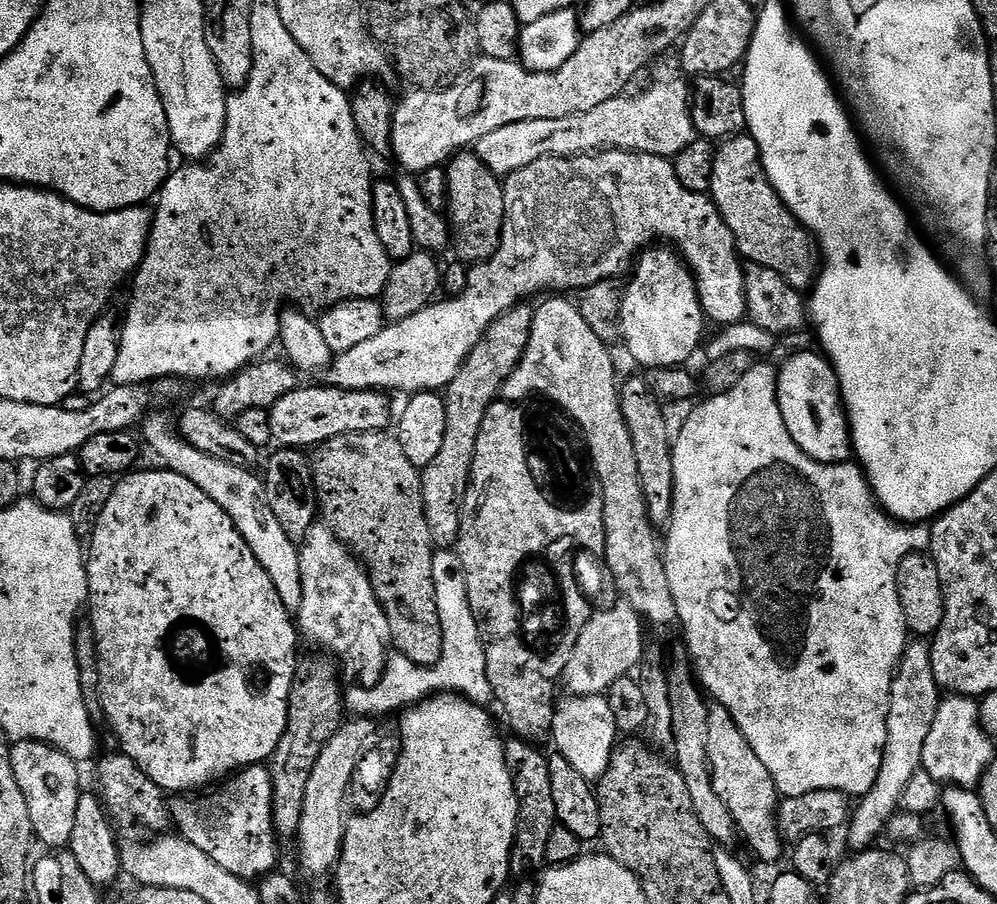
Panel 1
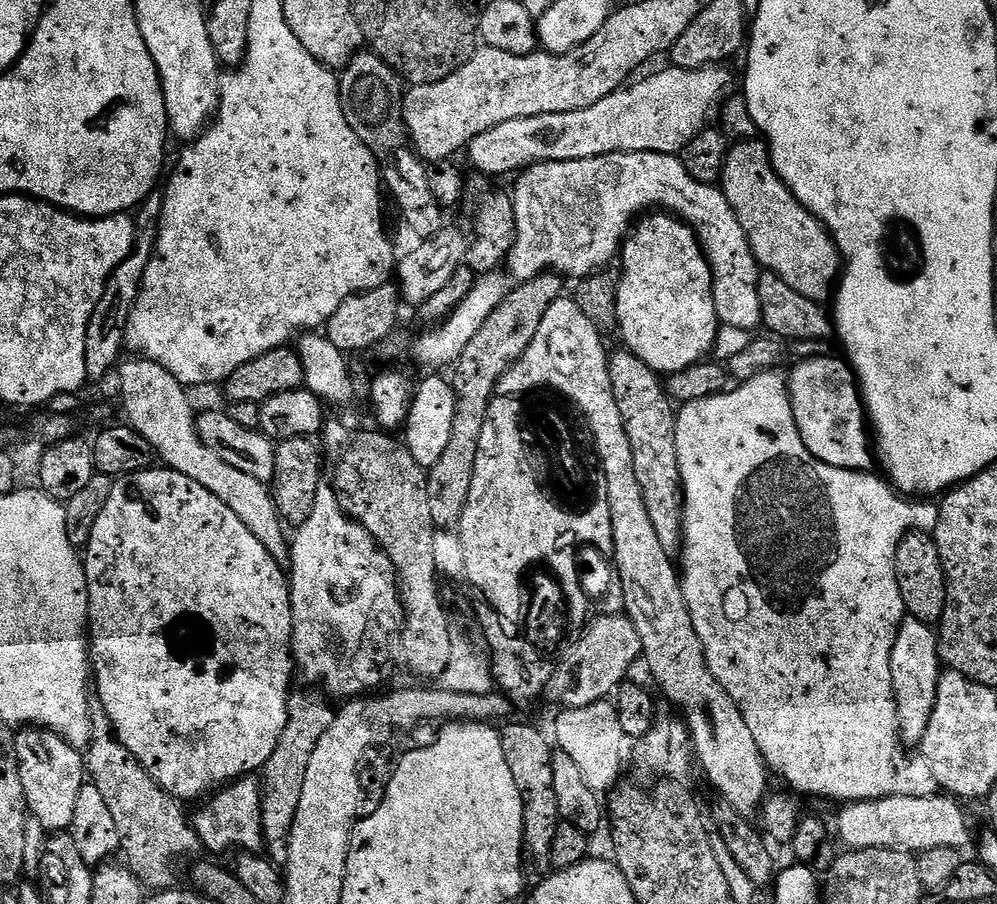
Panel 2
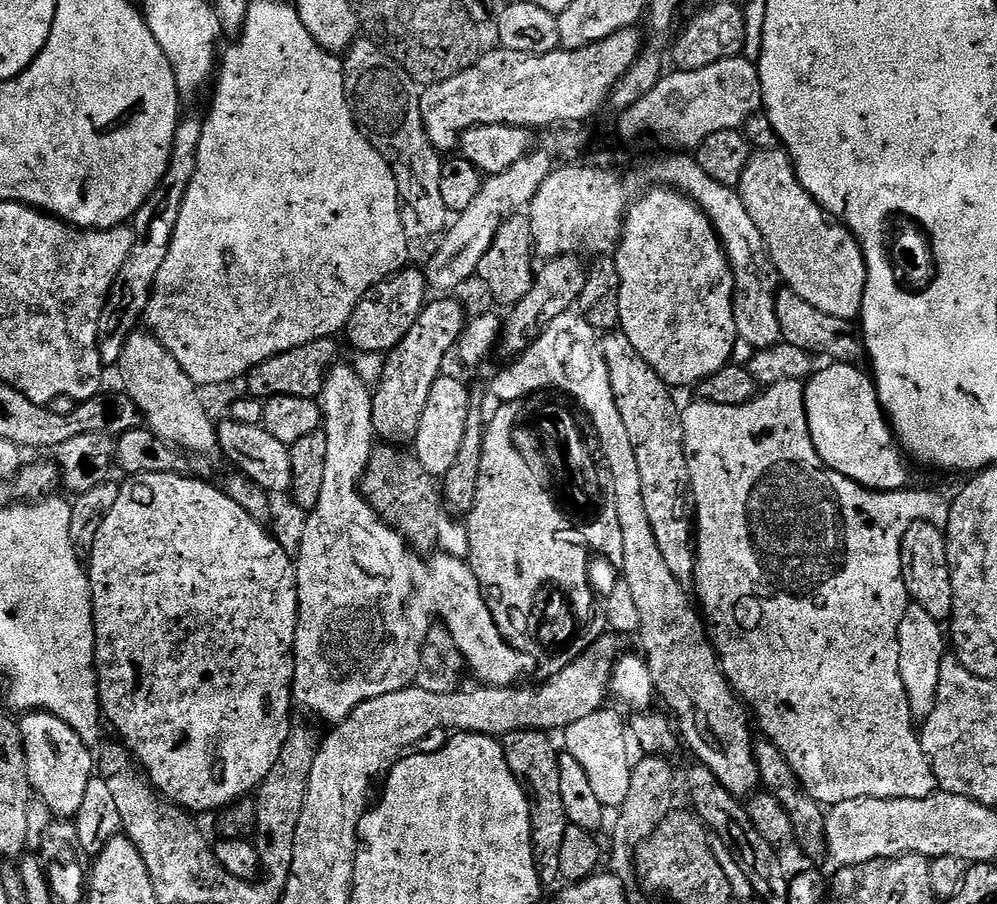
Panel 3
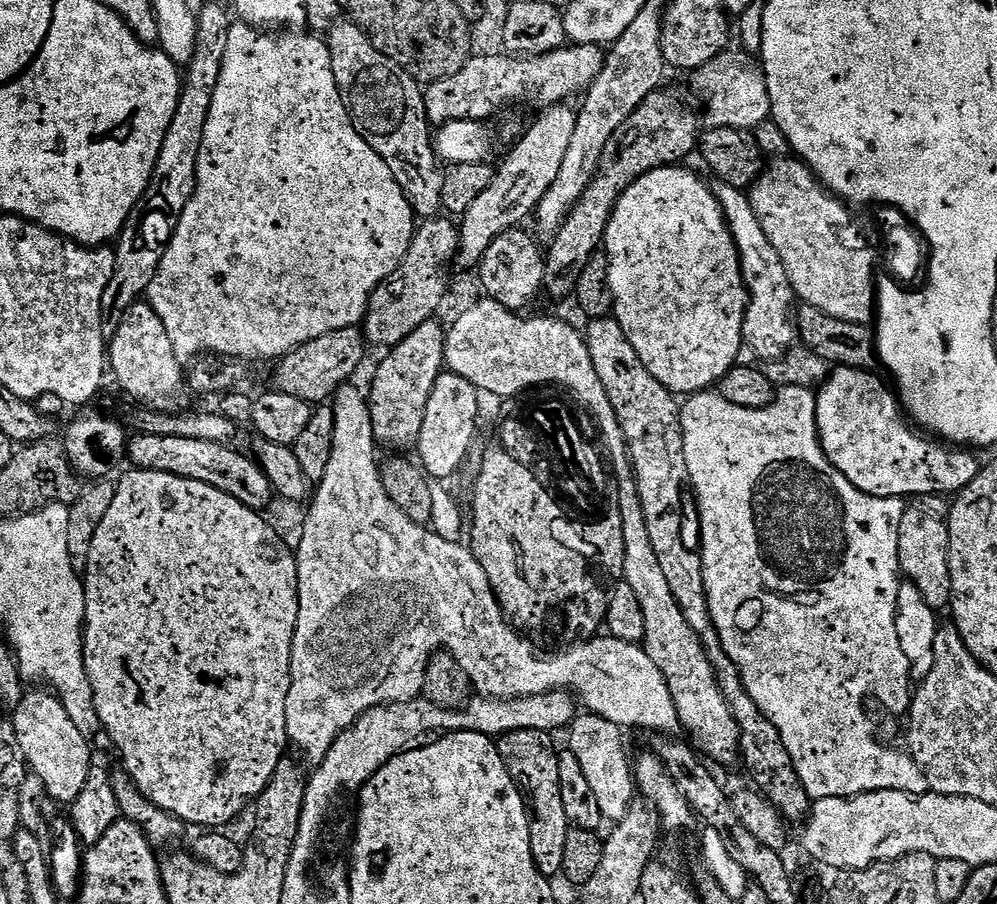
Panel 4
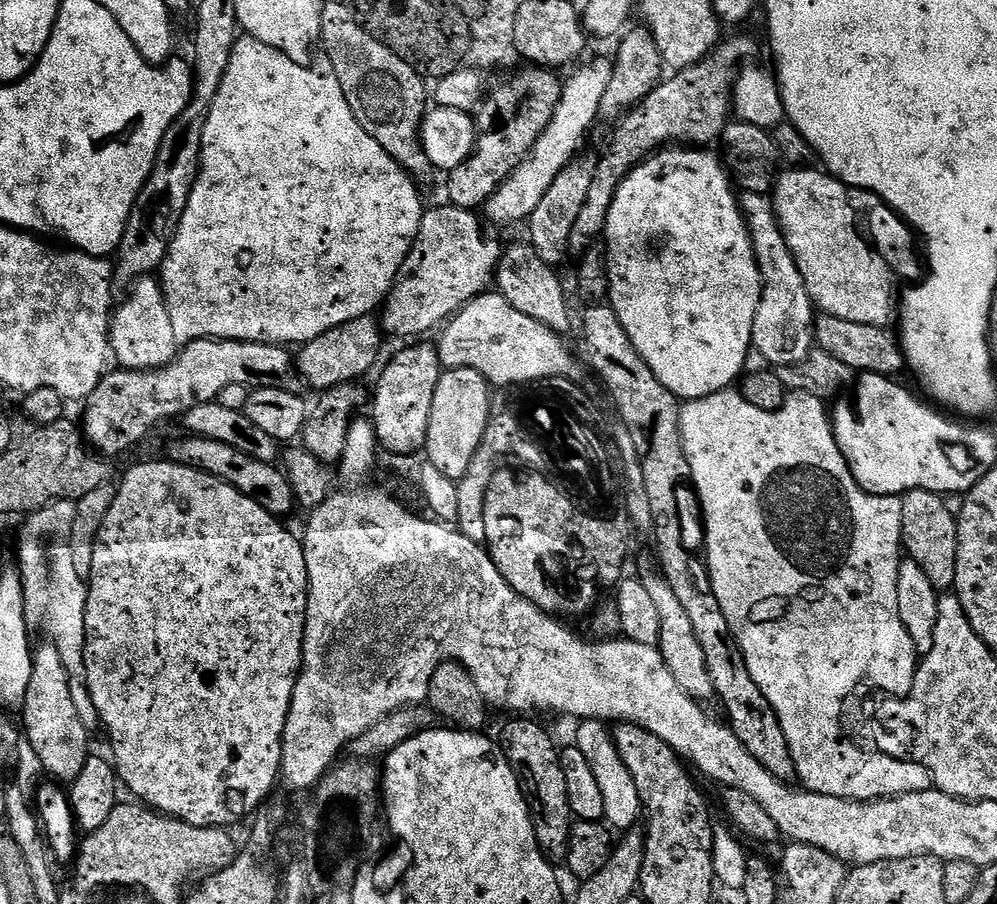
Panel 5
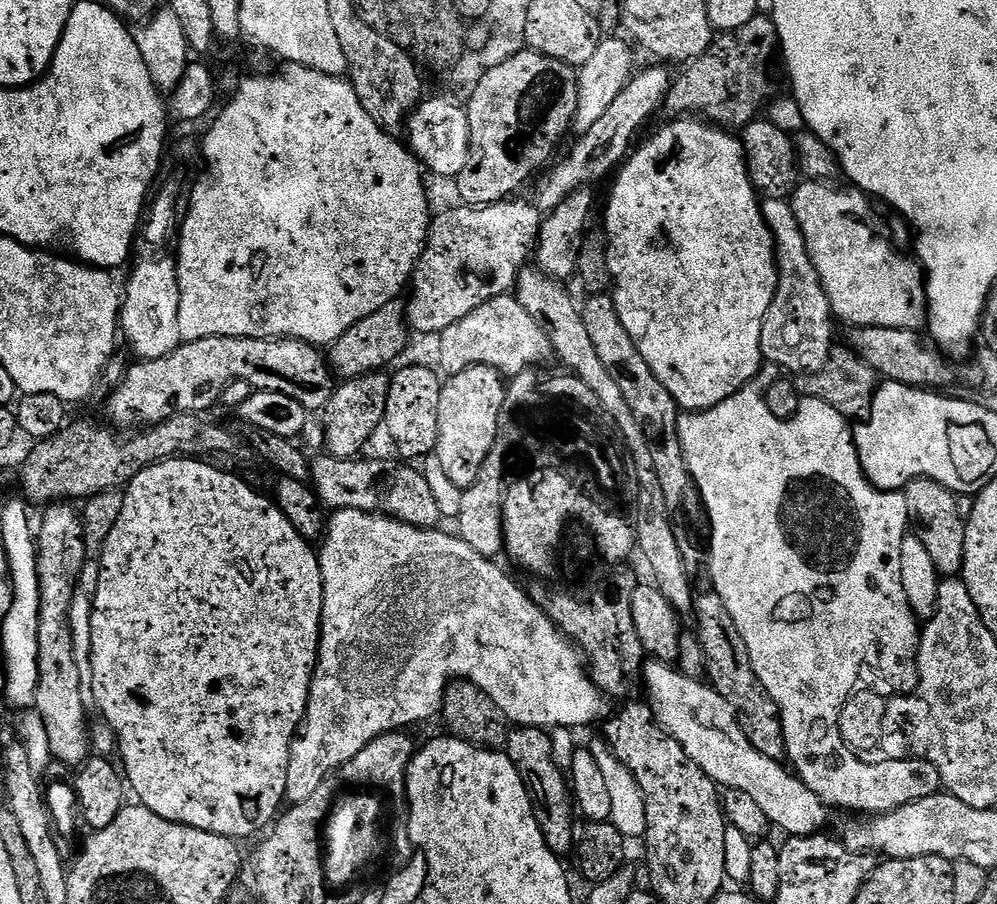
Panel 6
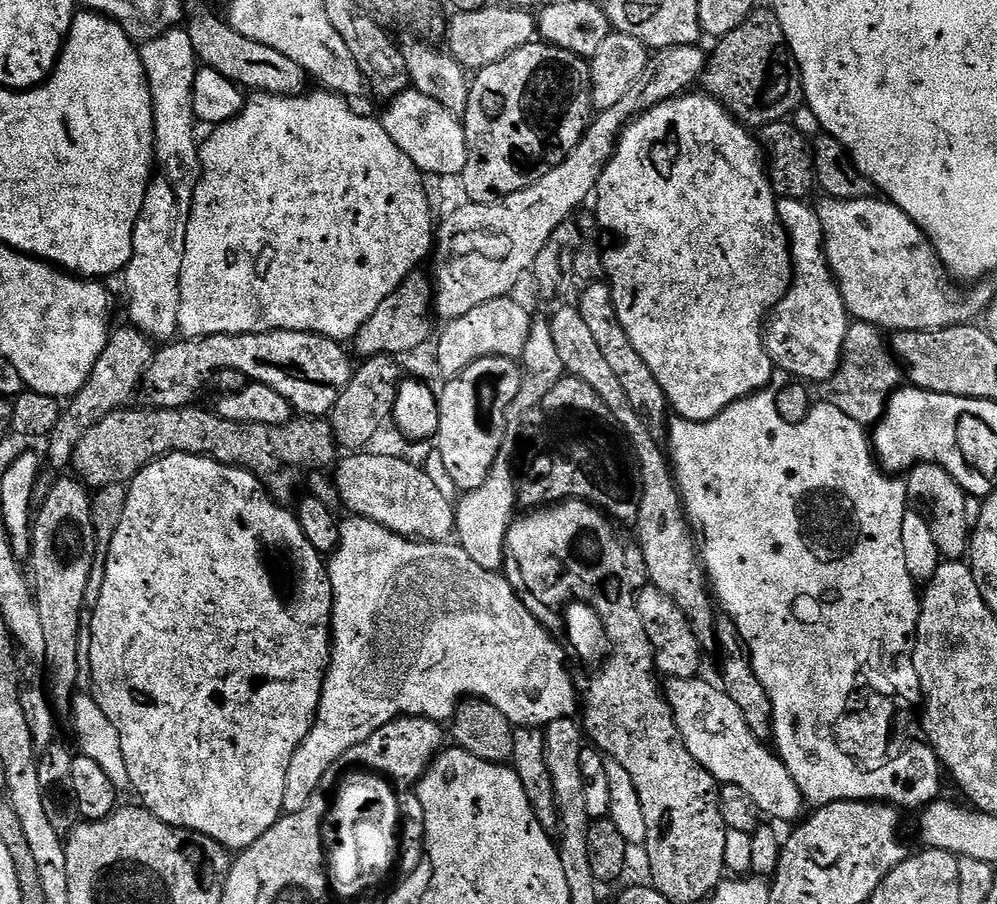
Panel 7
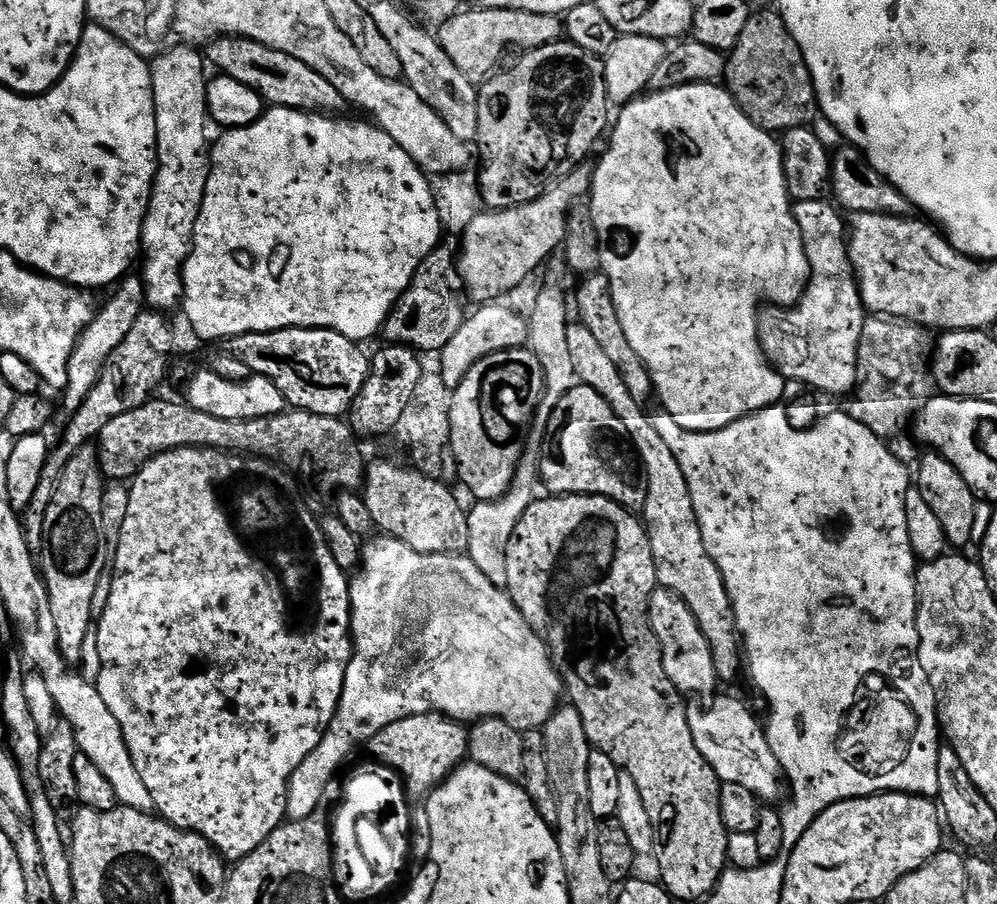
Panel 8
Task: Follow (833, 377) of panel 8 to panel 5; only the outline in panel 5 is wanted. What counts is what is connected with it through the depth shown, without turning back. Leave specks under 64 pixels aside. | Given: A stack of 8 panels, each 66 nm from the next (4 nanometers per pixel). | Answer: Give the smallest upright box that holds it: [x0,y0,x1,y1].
[739,192,818,368]

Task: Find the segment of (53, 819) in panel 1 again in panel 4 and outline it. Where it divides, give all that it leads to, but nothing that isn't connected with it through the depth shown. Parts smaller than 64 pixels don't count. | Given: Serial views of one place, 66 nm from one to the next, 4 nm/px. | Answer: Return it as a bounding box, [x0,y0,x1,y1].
[10,691,94,806]

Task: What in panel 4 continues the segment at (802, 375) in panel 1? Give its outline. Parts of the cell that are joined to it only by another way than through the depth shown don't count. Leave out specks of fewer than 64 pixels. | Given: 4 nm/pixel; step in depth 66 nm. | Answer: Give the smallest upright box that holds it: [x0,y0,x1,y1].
[816,366,981,500]

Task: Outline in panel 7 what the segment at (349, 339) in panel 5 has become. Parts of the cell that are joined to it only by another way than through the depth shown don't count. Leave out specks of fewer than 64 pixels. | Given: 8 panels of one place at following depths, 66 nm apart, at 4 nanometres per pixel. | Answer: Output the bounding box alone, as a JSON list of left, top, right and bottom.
[354,270,434,358]

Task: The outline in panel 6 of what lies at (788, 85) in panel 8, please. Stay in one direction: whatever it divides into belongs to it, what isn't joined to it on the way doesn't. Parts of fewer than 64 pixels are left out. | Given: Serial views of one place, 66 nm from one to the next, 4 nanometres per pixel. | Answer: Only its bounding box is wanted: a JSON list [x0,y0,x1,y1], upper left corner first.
[663,14,780,130]

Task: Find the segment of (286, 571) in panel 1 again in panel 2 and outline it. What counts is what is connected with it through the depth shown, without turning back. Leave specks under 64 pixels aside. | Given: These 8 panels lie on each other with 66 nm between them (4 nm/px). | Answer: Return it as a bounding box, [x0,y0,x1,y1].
[119,358,290,561]

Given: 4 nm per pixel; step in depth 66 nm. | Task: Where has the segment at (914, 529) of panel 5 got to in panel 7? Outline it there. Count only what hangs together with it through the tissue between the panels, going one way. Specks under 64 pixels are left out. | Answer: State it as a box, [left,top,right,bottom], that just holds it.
[906,464,970,561]

